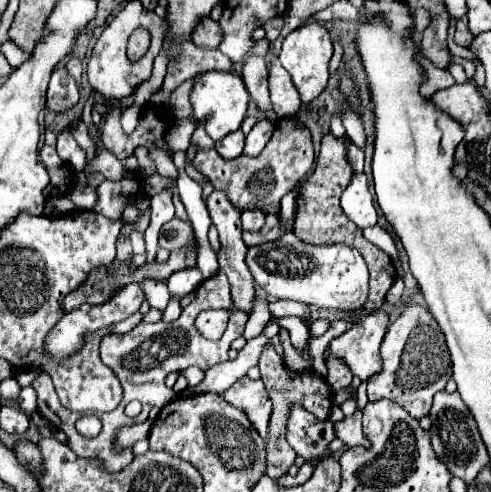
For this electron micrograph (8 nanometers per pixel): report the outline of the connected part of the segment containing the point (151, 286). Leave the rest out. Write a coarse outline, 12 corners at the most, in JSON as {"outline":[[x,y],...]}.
{"outline":[[153,279],[141,281],[145,299],[163,311],[171,299],[167,285]]}

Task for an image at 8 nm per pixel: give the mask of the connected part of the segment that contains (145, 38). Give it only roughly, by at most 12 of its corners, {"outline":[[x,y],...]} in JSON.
{"outline":[[135,31],[127,55],[137,61],[150,45],[147,31]]}

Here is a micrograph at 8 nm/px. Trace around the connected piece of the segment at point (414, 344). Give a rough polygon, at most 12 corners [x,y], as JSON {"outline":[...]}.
{"outline":[[407,307],[381,343],[369,401],[415,419],[451,377],[439,325]]}

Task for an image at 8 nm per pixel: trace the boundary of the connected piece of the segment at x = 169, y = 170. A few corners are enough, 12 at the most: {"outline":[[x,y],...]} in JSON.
{"outline":[[153,149],[153,161],[161,177],[177,179],[179,169],[167,151]]}

